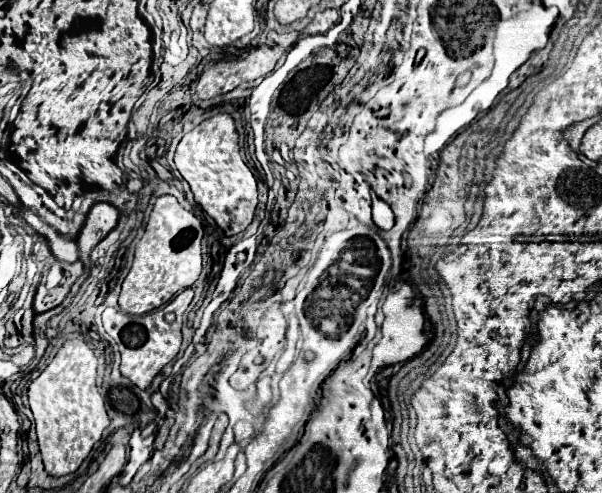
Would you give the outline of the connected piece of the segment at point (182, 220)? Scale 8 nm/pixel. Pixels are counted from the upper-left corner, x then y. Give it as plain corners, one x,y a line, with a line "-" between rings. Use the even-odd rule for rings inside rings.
160,195
150,213
146,231
134,249
134,263
120,291
120,309
130,315
150,313
168,303
178,291
190,287
202,269
202,237
200,219
186,211
176,197

